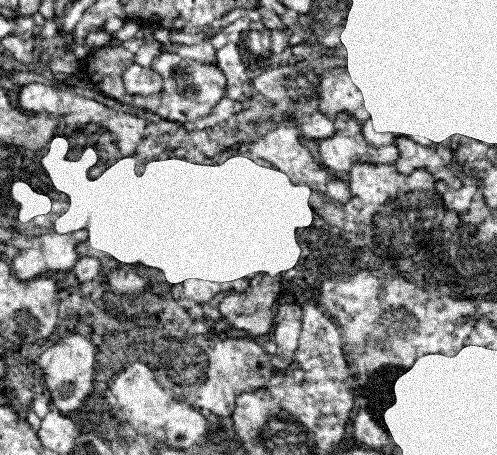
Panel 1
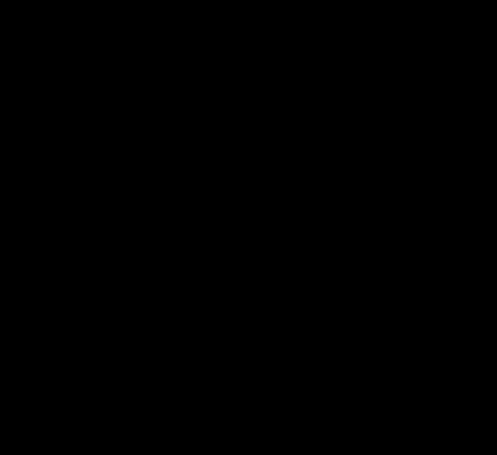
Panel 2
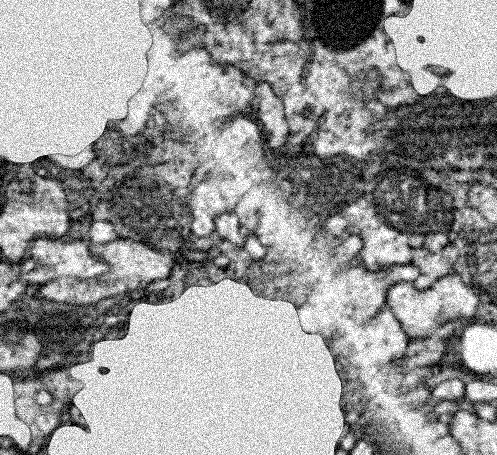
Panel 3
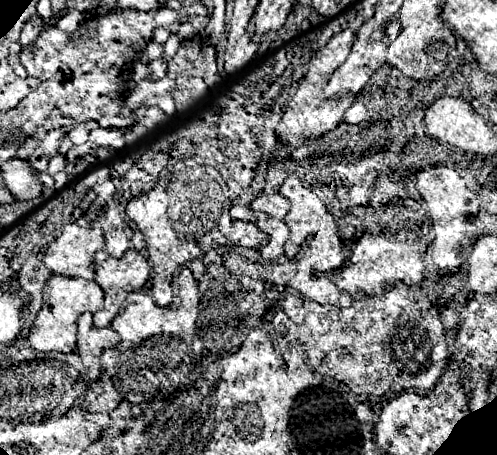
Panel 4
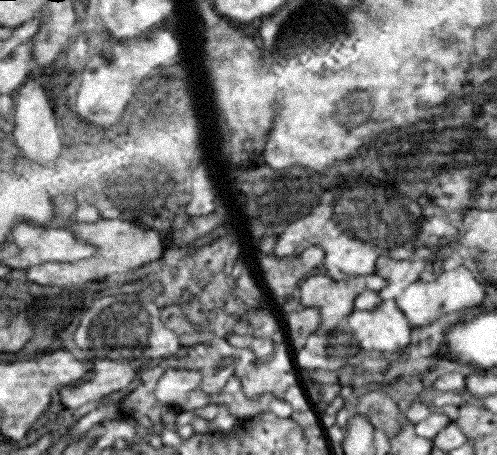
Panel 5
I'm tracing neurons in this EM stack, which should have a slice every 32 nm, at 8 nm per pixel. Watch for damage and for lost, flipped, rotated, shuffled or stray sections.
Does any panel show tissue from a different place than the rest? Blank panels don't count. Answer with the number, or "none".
none

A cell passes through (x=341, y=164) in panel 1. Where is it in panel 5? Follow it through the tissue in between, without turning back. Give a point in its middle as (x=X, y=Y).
(x=335, y=299)

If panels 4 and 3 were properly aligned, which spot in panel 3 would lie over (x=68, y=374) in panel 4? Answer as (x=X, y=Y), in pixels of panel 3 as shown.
(x=474, y=261)

